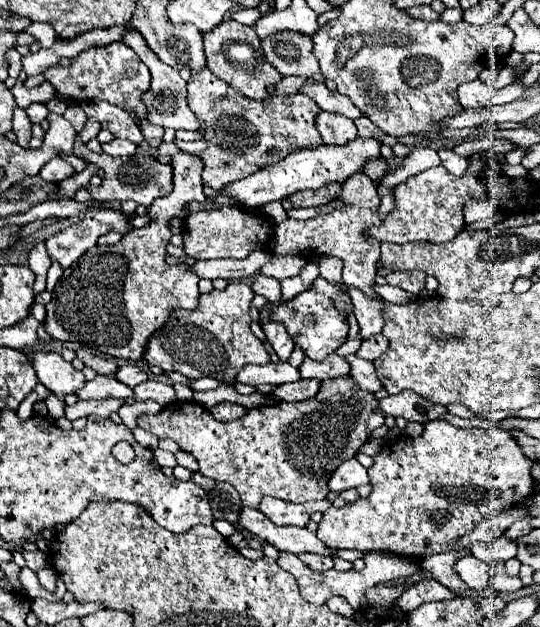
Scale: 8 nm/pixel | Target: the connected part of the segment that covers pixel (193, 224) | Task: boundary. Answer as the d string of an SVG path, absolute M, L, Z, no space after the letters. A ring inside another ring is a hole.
M219 208L211 212L189 214L183 222L183 252L195 260L213 260L213 258L247 258L253 250L273 252L275 232L273 224L241 208Z

